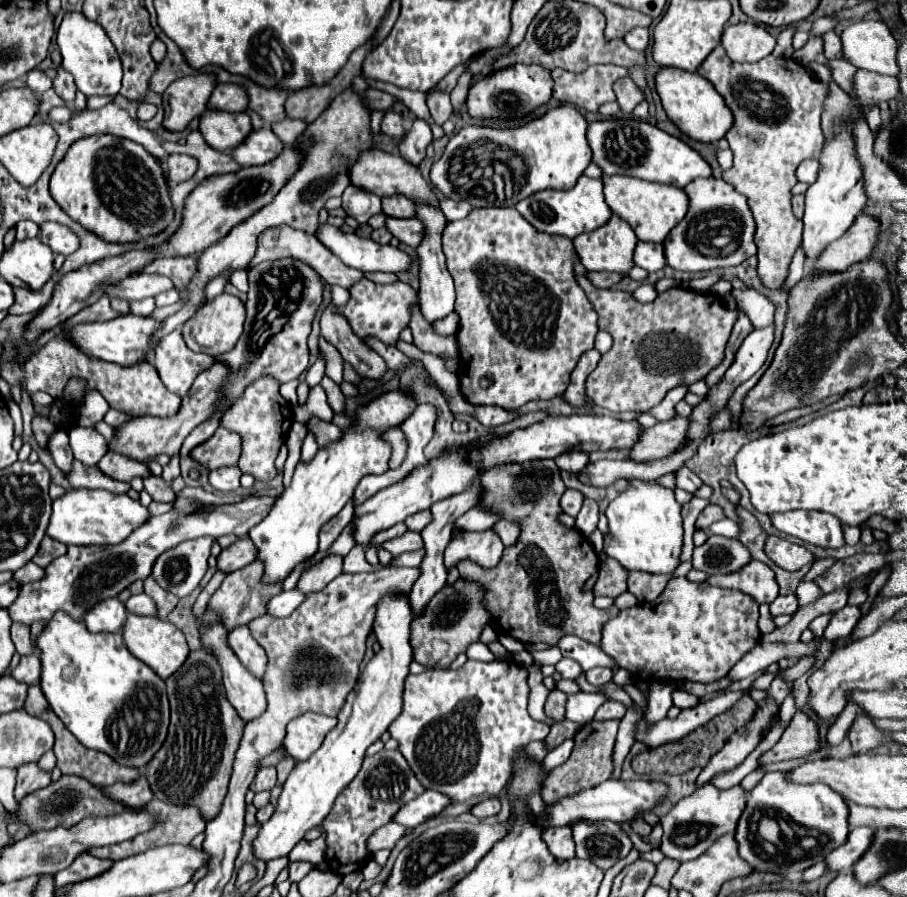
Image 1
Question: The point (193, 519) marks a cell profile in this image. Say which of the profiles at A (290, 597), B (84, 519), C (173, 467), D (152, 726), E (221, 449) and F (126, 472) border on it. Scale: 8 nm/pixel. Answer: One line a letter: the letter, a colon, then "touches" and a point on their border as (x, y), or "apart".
A: apart
B: touches (110, 544)
C: apart
D: touches (65, 614)
E: apart
F: apart

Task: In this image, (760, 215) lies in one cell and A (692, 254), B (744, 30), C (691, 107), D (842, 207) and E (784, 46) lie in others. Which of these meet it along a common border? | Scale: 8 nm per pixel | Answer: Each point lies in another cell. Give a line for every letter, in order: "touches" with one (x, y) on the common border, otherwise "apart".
A: touches (749, 208)
B: touches (741, 62)
C: touches (722, 97)
D: touches (802, 233)
E: touches (780, 56)

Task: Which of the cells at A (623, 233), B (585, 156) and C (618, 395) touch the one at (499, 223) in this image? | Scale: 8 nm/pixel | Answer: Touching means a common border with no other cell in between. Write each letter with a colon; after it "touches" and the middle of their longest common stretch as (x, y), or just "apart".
A: touches (573, 247)
B: touches (493, 206)
C: touches (588, 299)

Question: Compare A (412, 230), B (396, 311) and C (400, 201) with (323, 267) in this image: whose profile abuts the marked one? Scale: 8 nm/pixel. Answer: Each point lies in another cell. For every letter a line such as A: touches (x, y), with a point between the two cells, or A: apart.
A: apart
B: touches (355, 282)
C: apart

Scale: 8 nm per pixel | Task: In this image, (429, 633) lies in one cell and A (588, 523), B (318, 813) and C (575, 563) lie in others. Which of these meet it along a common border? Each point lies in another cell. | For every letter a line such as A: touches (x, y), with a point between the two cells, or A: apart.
A: apart
B: touches (410, 638)
C: touches (485, 593)

